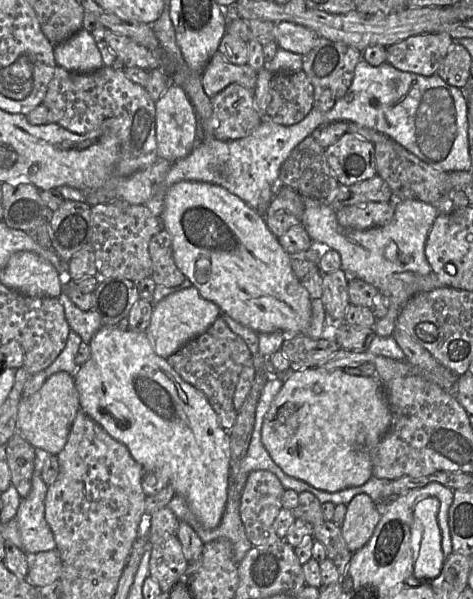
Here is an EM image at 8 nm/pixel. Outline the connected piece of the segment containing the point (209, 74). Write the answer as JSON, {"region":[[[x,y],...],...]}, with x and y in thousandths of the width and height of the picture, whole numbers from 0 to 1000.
{"region":[[[461,85],[446,95],[425,125],[427,144],[442,164],[452,162],[490,139],[537,152],[541,135],[543,119],[522,105],[490,107]]]}

